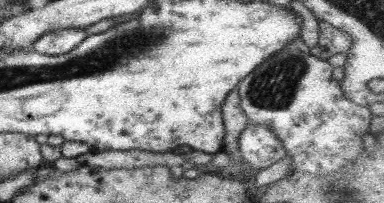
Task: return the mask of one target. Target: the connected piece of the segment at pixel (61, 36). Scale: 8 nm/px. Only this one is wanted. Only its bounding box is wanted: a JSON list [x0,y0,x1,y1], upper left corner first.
[32,28,86,55]

